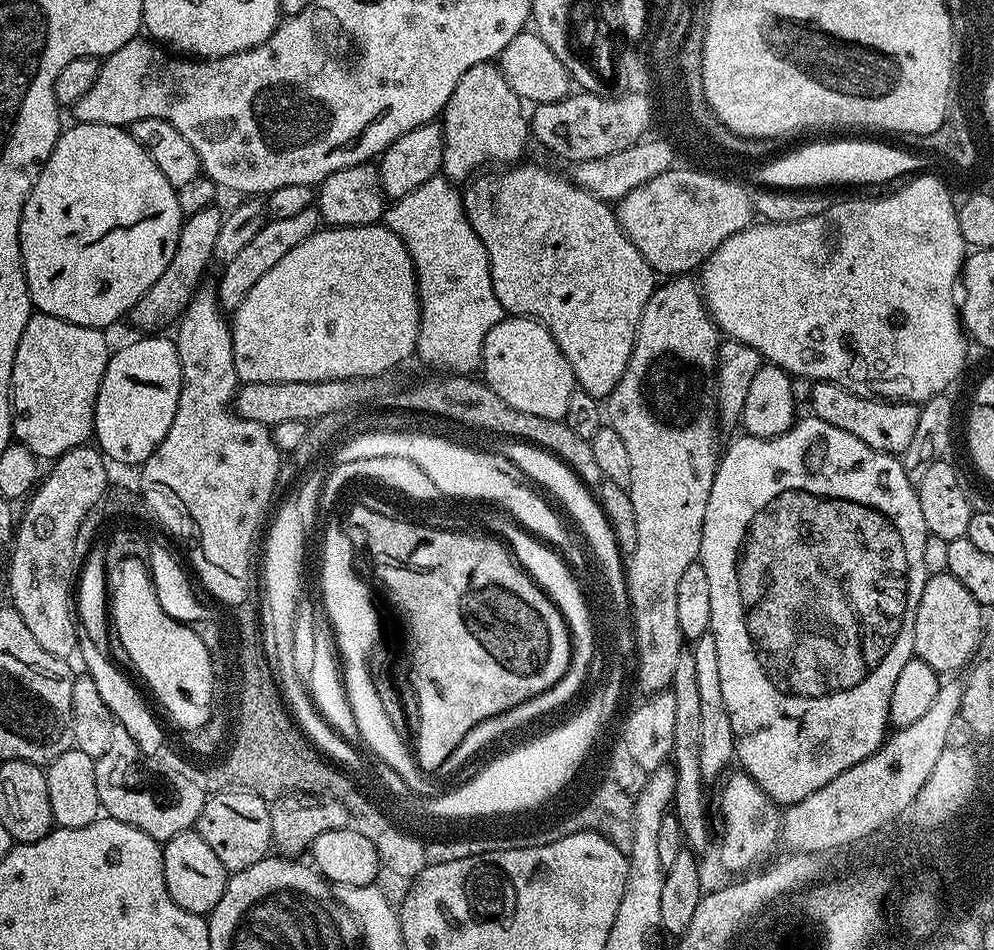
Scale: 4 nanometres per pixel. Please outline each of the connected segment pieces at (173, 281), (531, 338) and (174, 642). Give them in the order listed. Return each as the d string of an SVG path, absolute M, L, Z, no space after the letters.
M216 206L198 210L197 213L190 213L180 225L178 234L178 246L174 250L174 258L170 258L170 266L166 266L162 278L138 298L130 313L130 321L136 328L141 328L141 333L156 334L167 324L173 325L184 309L192 301L192 297L201 289L200 279L208 268L208 263L216 256L216 243L218 242L218 230L222 230L224 216Z
M509 315L486 334L482 379L514 410L551 420L563 420L570 394L578 388L574 370L566 362L566 354L562 354L558 342L537 320L529 320L527 316Z
M126 558L114 576L114 587L110 592L110 620L114 625L114 636L120 639L126 655L148 683L156 700L168 711L168 716L180 728L197 730L207 722L212 708L212 658L201 638L189 625L175 623L157 607L155 588L149 565L138 558Z

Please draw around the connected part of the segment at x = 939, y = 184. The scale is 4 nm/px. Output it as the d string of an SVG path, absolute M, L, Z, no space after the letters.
M913 175L907 182L900 184L902 186L897 192L880 196L877 200L836 200L816 217L806 218L802 222L756 222L726 238L726 242L722 242L722 246L718 246L718 250L714 250L714 254L710 254L702 265L702 295L716 327L727 339L754 346L754 350L758 350L758 354L767 363L783 368L793 377L805 376L808 382L825 380L859 396L895 400L905 404L921 405L933 396L947 393L947 388L959 378L960 371L968 360L968 344L970 345L958 311L958 281L966 259L966 245L962 230L958 230L957 201L952 201L947 186L938 177L924 175Z

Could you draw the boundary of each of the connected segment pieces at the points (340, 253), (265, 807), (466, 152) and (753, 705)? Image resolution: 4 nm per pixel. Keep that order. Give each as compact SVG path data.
M383 223L349 228L321 227L319 232L310 234L294 250L289 250L250 289L250 294L242 298L240 305L230 316L232 345L234 346L234 366L237 381L245 384L254 382L318 382L319 380L366 380L377 378L383 372L399 366L403 360L413 359L416 339L420 333L420 301L416 290L416 271L410 254L398 234L384 227Z
M213 792L205 799L194 831L214 850L218 862L222 862L229 873L241 872L246 866L265 859L273 847L269 801L253 792Z
M495 63L470 66L470 70L458 78L458 86L454 86L454 94L450 94L450 102L446 102L442 113L443 175L453 182L464 182L485 166L517 163L523 157L520 155L528 140L530 144L530 120L523 107L520 97L510 90L510 82L506 82Z
M808 414L808 415L805 415L805 416L806 416L806 418L805 418L805 420L804 420L804 417L803 417L803 418L800 418L800 419L797 419L797 421L796 421L796 423L795 423L795 424L793 424L793 425L792 425L792 427L791 427L791 428L787 428L787 429L786 429L786 431L785 431L785 432L783 432L783 434L782 434L782 435L780 435L780 436L775 436L775 437L774 437L774 438L770 438L770 439L769 439L769 440L763 440L763 439L762 439L762 438L761 438L761 436L749 436L749 435L747 435L747 434L744 434L744 435L741 435L741 437L742 437L742 438L741 438L741 440L736 440L736 441L734 441L734 442L733 442L733 444L732 444L732 445L730 445L730 446L729 446L729 448L728 448L728 449L726 449L726 450L725 450L725 452L724 452L724 449L723 449L723 452L722 452L722 455L721 455L721 456L720 456L720 457L719 457L719 460L718 460L718 463L717 463L717 465L716 465L716 477L714 477L714 478L713 478L713 480L712 480L712 485L711 485L711 486L710 486L710 498L709 498L709 499L708 499L708 501L707 501L707 502L706 502L706 518L705 518L705 519L704 519L704 525L703 525L703 526L702 526L702 542L701 542L701 543L700 543L700 555L699 555L699 557L698 557L698 562L699 562L699 563L700 563L700 564L701 564L701 566L702 566L702 567L703 567L703 568L704 568L704 569L705 569L705 570L706 570L706 578L707 578L707 579L708 579L708 581L709 581L709 582L710 582L710 622L711 622L711 623L712 623L712 627L711 627L711 629L710 629L710 634L711 634L711 635L712 635L712 637L713 637L713 638L714 638L714 646L718 646L718 675L719 675L719 676L721 676L721 678L722 678L722 698L723 698L723 700L725 700L725 702L726 702L726 711L727 711L727 713L729 713L729 714L730 714L730 726L731 726L731 727L732 727L732 729L733 729L733 730L734 730L734 738L735 738L735 739L736 739L736 755L735 755L735 759L736 759L736 760L737 760L737 761L738 761L738 764L739 764L739 760L740 760L740 764L739 764L739 767L740 767L740 768L741 768L741 769L742 769L742 771L743 771L743 772L744 772L744 773L746 773L746 775L748 775L748 776L749 776L749 777L750 777L750 778L754 778L754 782L758 782L758 786L759 786L759 787L760 787L760 788L761 788L761 790L763 790L763 791L764 791L764 793L765 793L765 794L767 794L767 796L768 796L768 797L770 797L770 798L771 798L771 800L774 800L774 801L776 801L776 803L777 803L777 804L779 804L779 805L781 805L781 806L787 806L787 805L790 805L790 804L796 804L796 803L797 803L797 802L799 802L799 800L801 800L801 799L802 799L802 798L806 798L806 794L810 794L810 793L811 793L811 792L813 792L813 791L814 791L814 790L818 790L818 789L819 789L819 788L821 788L821 787L822 787L822 786L826 786L826 782L830 782L830 781L831 781L831 780L833 780L833 779L834 779L834 778L838 778L838 774L842 774L842 770L850 770L850 766L854 766L854 765L855 765L855 764L857 764L857 763L858 763L858 762L862 762L862 761L863 761L863 760L864 760L864 759L866 759L866 757L868 757L868 756L869 756L869 755L870 755L870 754L874 754L874 753L875 753L875 752L876 752L876 751L877 751L877 750L878 750L878 749L879 749L879 748L880 748L880 746L881 746L881 744L883 744L883 743L884 743L884 741L885 741L885 739L886 739L886 733L887 733L887 732L888 732L888 731L889 731L889 728L890 728L890 725L889 725L889 723L888 723L888 711L889 711L889 710L890 710L890 694L891 694L891 693L892 693L892 691L893 691L893 690L894 690L894 682L898 682L898 674L902 674L902 666L906 666L906 662L907 662L907 661L908 661L908 660L910 660L910 659L913 659L913 656L914 656L914 618L915 618L915 617L916 617L916 615L917 615L917 614L918 614L918 602L922 602L922 590L923 590L923 589L924 589L924 587L925 587L925 586L926 586L926 582L927 582L927 581L928 581L928 577L929 577L929 574L928 574L928 571L927 571L927 570L926 570L926 538L927 538L927 537L928 537L928 536L929 536L929 534L928 534L928 527L927 527L927 526L926 526L926 518L922 518L922 502L918 502L918 498L917 498L917 497L916 497L916 485L915 485L915 484L913 484L913 483L912 483L912 480L911 480L911 479L910 479L910 478L906 478L906 470L905 470L905 469L904 469L904 462L903 462L903 459L901 459L901 457L900 457L900 456L899 456L899 455L896 455L896 454L893 454L893 453L890 453L890 452L879 452L879 451L878 451L878 450L874 450L874 449L873 449L873 448L871 448L871 447L870 447L870 446L866 446L866 442L862 442L862 438L854 438L854 434L846 434L846 430L838 430L838 426L830 426L830 422L822 422L822 421L821 421L821 420L819 420L819 418L817 418L817 416L813 416L813 415L811 415L811 414Z

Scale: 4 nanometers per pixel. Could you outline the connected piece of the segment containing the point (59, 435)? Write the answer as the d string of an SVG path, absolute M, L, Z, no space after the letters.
M36 312L26 322L26 330L22 330L22 338L18 342L18 350L14 354L14 366L12 367L12 435L19 443L30 449L41 461L55 461L56 457L66 454L72 448L87 445L93 439L92 419L94 418L94 406L98 398L98 390L102 386L102 378L106 374L106 366L110 355L108 340L104 336L107 335L99 328L78 326L74 322L66 322L62 318L47 316L45 312Z

